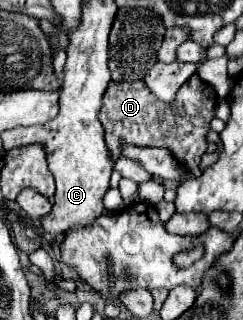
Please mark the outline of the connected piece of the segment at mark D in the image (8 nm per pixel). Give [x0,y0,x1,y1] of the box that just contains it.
[98,75,214,175]

